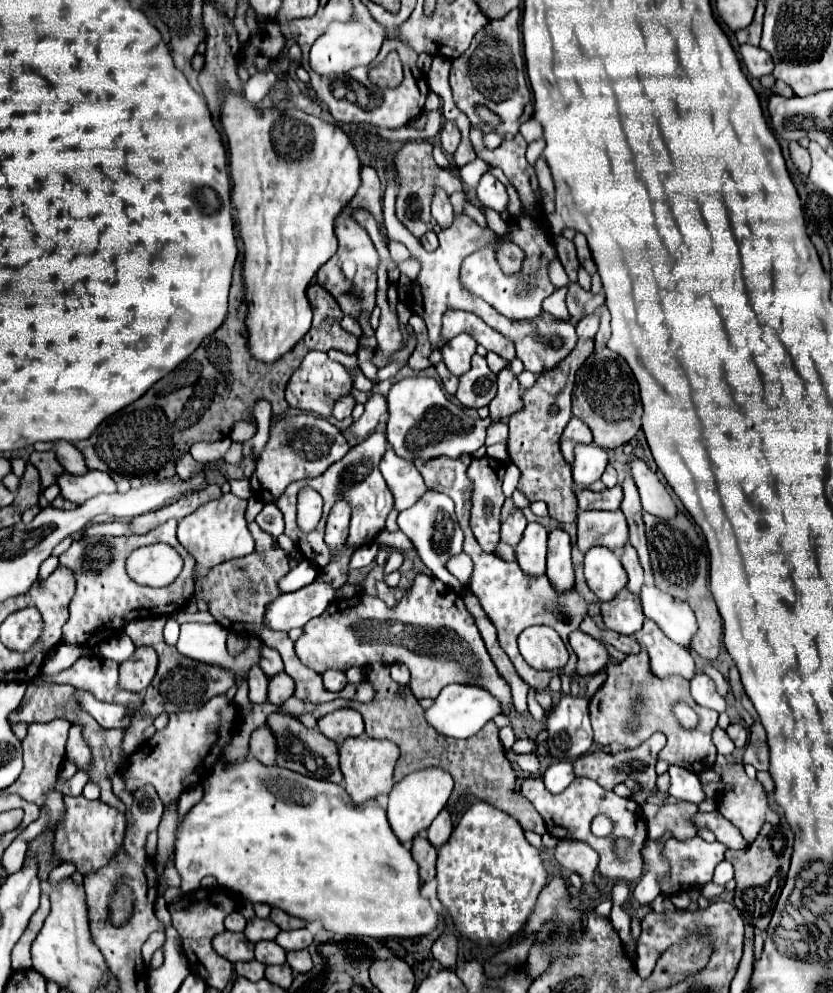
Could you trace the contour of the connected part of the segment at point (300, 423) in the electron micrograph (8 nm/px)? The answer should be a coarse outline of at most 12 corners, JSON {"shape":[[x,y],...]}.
{"shape":[[316,415],[272,423],[252,479],[272,503],[348,453]]}

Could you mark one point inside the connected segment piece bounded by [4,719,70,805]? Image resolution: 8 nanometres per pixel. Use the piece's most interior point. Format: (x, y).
(45, 745)

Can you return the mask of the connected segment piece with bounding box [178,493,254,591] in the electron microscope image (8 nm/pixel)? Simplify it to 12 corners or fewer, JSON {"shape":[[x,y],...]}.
{"shape":[[226,493],[178,523],[192,575],[250,555],[246,499]]}

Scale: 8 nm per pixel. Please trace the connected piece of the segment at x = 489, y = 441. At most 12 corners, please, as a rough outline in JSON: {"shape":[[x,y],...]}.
{"shape":[[492,423],[488,427],[486,447],[506,443],[508,425]]}

